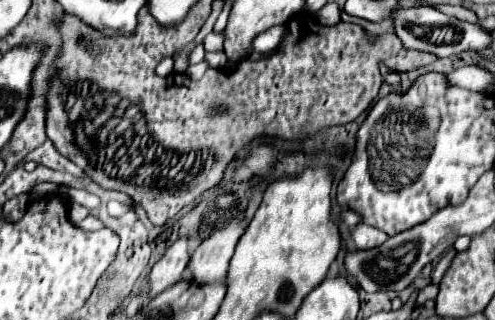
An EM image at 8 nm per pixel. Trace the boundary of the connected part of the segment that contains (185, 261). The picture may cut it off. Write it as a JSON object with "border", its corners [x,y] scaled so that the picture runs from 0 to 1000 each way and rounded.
{"border":[[[378,741],[358,747],[305,841],[305,859],[301,859],[305,928],[333,909],[341,891],[354,891],[358,878],[366,878],[366,866],[382,828],[382,803],[386,803],[386,791],[378,772]]]}

